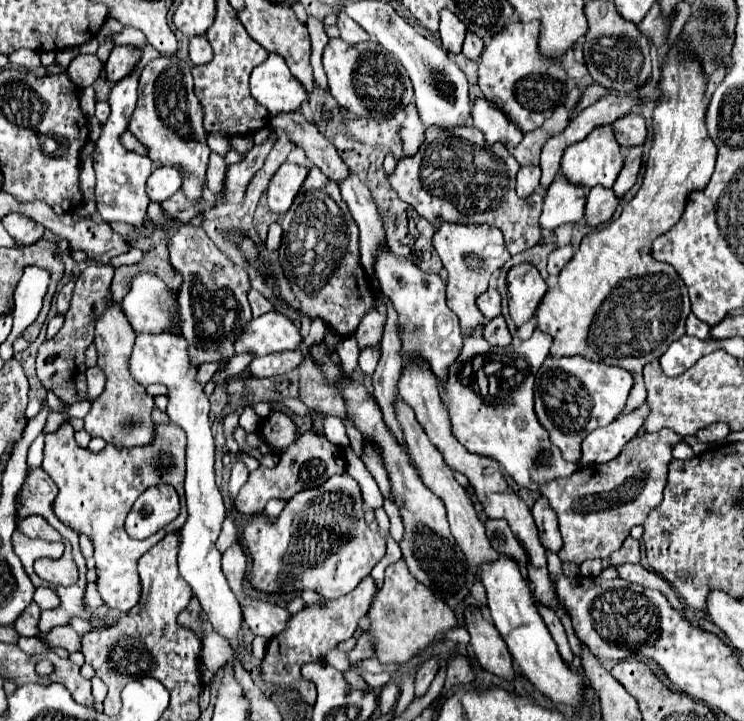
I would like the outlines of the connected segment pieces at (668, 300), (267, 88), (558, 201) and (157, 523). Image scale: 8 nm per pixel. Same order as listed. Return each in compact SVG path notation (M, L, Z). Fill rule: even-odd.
M683 43L671 45L663 63L663 73L661 73L663 97L659 99L653 111L653 145L649 151L647 171L639 193L633 197L633 201L625 203L617 219L613 219L603 229L595 233L587 233L583 237L579 251L559 273L557 287L545 293L545 297L541 299L535 311L537 329L553 337L553 345L549 351L551 357L581 355L591 361L619 365L635 373L635 389L631 391L623 413L633 411L647 397L645 383L641 377L643 367L649 361L659 359L675 339L685 335L685 319L691 311L687 287L669 263L661 263L653 259L651 245L659 235L667 233L681 219L689 193L695 189L703 189L713 173L717 149L705 129L705 105L703 105L705 87L707 81L701 65L685 57Z
M271 53L261 65L251 73L251 95L255 101L267 107L269 115L293 113L303 101L307 101L307 91L291 71L279 53Z
M557 173L545 195L541 227L553 231L563 223L577 223L585 211L585 197L587 189L583 185L573 185L563 173Z
M171 485L149 487L127 515L125 531L133 539L147 539L179 515L179 497Z

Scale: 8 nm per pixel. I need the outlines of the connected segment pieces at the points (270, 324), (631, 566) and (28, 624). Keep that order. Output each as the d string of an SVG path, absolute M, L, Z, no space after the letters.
M269 311L257 319L251 319L241 335L235 339L233 349L235 355L241 353L253 353L253 355L265 355L285 349L299 349L301 335L299 329L291 323L291 319L283 313Z
M623 563L623 565L617 565L615 569L617 569L617 573L619 573L623 579L627 579L627 581L641 583L641 585L651 587L651 589L659 589L661 593L667 595L667 599L671 601L671 605L675 605L675 609L681 609L681 613L685 613L685 607L683 607L683 603L677 599L677 593L673 591L673 587L671 587L663 577L659 577L657 573L645 569L645 567L639 565L639 563L637 563L637 565L635 565L635 563Z
M33 601L33 603L31 603L31 605L21 613L19 621L15 621L13 627L17 629L17 633L23 635L23 637L35 637L35 635L39 633L39 629L37 629L39 613L41 613L41 607Z

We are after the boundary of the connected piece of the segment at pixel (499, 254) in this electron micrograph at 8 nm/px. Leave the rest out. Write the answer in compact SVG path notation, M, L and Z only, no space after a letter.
M445 222L433 235L433 247L437 249L443 267L447 269L447 305L457 313L461 327L471 331L477 325L485 323L485 317L475 305L475 297L483 293L489 285L491 273L503 267L511 257L503 243L503 233L497 227L487 224L459 224Z

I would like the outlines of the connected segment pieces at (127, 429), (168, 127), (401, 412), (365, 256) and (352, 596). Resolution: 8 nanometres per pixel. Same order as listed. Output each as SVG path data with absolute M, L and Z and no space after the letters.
M109 297L101 317L95 323L95 347L99 353L97 365L105 371L107 385L105 391L93 401L93 407L85 417L85 431L91 437L103 437L107 443L113 443L117 447L145 445L147 441L151 441L155 427L155 423L151 421L153 397L149 397L145 389L137 381L133 381L133 377L127 373L127 357L131 355L133 343L135 343L133 327L129 325L121 305Z
M157 57L145 65L139 79L139 99L137 109L131 115L129 131L149 149L149 159L155 167L169 165L169 167L183 167L187 175L183 175L183 191L191 201L201 199L201 183L205 179L205 171L209 165L209 147L207 147L207 133L203 129L203 111L199 109L199 99L193 93L193 77L191 77L191 63L185 63L177 57Z
M401 397L395 399L395 405L393 405L393 407L395 407L397 421L399 421L401 429L403 429L407 453L409 453L409 457L411 457L411 461L413 461L413 465L415 465L419 477L423 479L423 483L425 483L435 495L439 495L439 497L443 499L443 503L445 503L445 507L447 507L447 519L449 519L451 533L453 533L457 545L465 551L465 557L467 557L469 561L473 561L477 567L479 567L481 563L493 559L493 557L497 555L497 551L491 547L491 543L489 543L489 539L487 539L487 535L485 535L483 521L481 521L481 517L477 515L477 511L475 511L475 507L473 507L473 501L471 501L467 489L461 487L461 485L455 481L453 471L451 471L449 465L445 463L445 459L443 459L443 455L439 453L439 449L429 441L427 433L423 431L423 427L421 427L419 421L415 419L413 409L411 409Z
M349 173L347 179L339 181L341 195L359 225L359 251L361 251L361 265L373 267L375 261L375 249L385 241L385 231L381 225L381 217L377 213L377 207L371 199L369 189L355 177L355 173Z
M365 577L357 585L357 589L353 589L345 597L339 597L333 601L325 599L323 603L305 605L305 609L291 615L287 629L277 635L279 657L275 653L267 653L263 659L263 665L261 665L263 679L269 683L275 683L275 685L281 685L281 687L289 687L289 685L295 687L301 693L303 701L313 705L317 691L315 691L315 685L311 685L311 681L301 679L301 667L311 661L323 661L323 657L329 649L333 649L339 641L353 637L353 633L359 625L359 619L365 617L375 595L377 595L377 585L375 585L373 577Z

